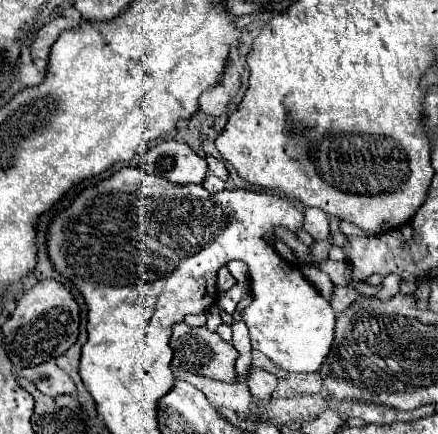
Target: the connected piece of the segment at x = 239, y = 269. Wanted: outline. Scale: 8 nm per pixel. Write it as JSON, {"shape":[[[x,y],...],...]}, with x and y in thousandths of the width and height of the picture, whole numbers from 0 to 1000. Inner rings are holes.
{"shape":[[[523,601],[518,606],[518,620],[527,624],[527,634],[550,652],[550,647],[559,647],[564,643],[564,611],[555,606],[555,601]]]}

